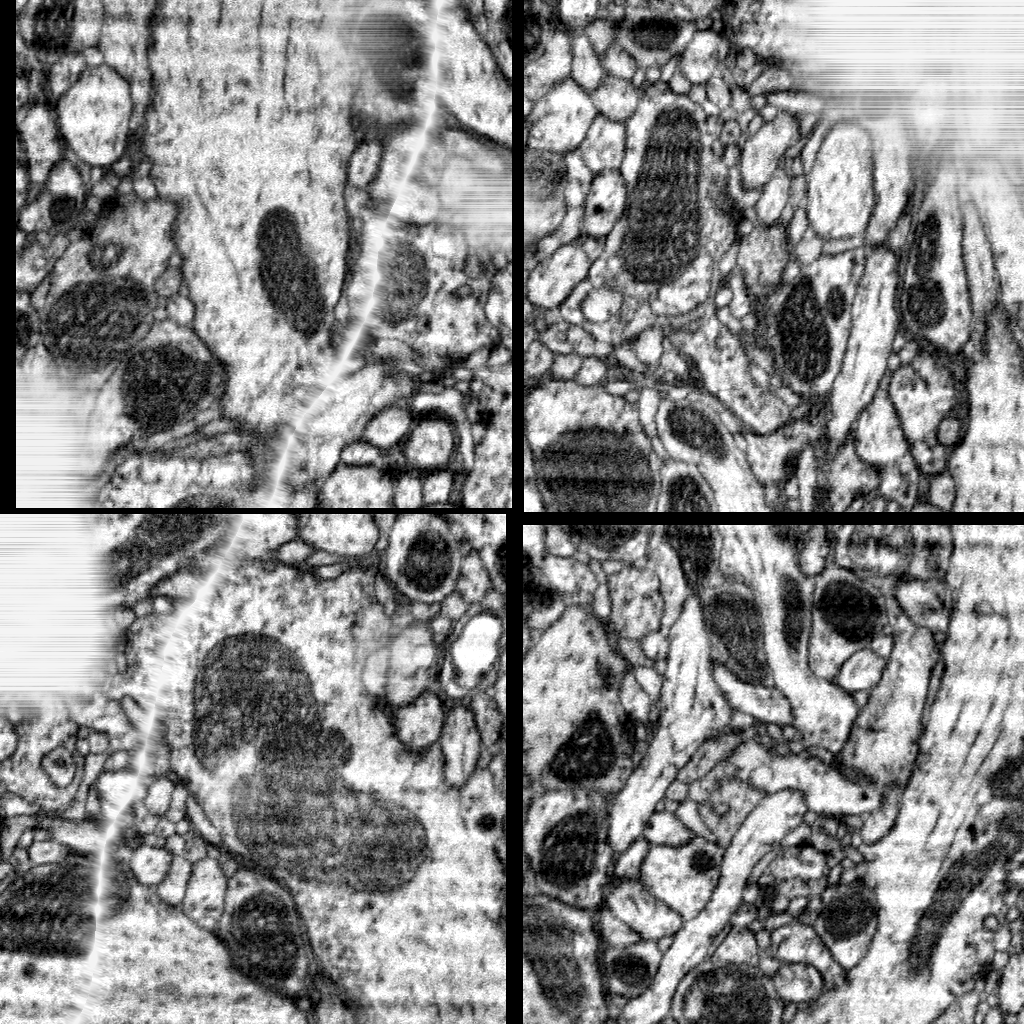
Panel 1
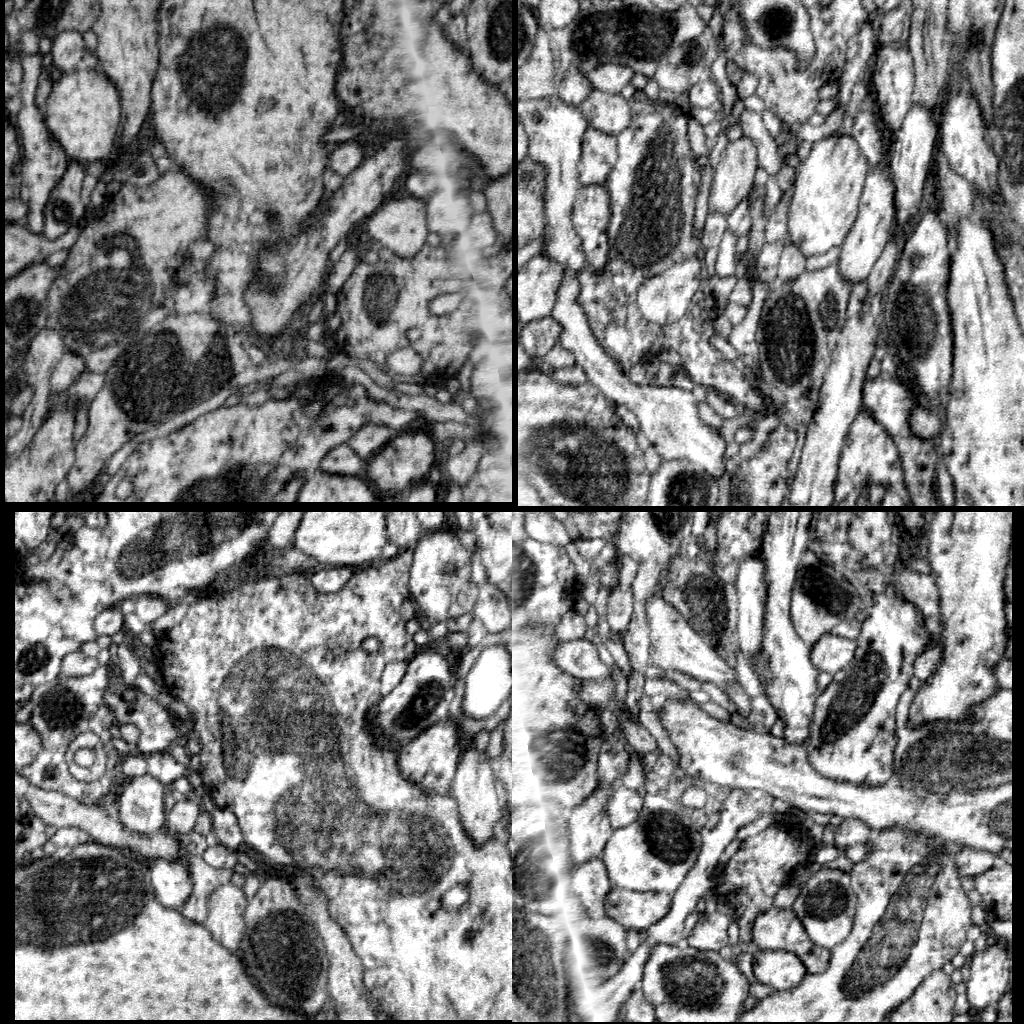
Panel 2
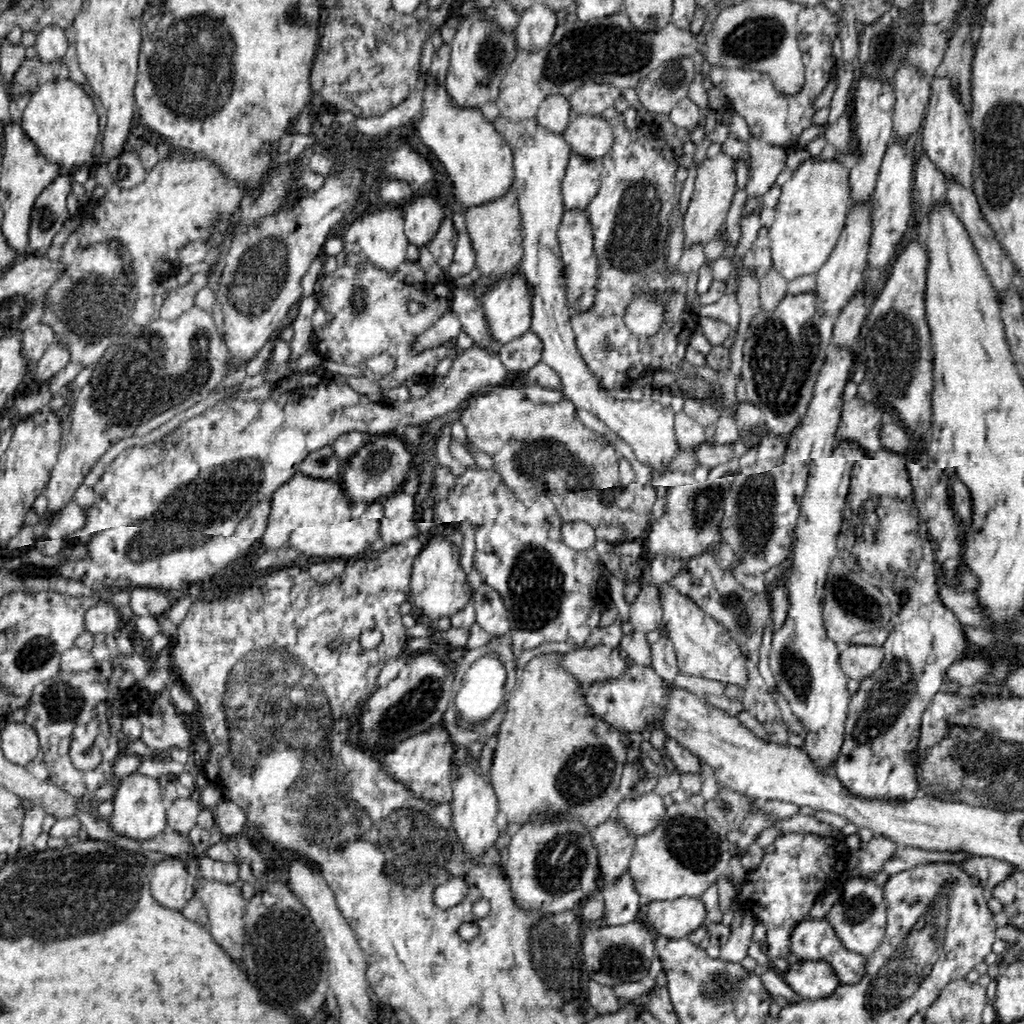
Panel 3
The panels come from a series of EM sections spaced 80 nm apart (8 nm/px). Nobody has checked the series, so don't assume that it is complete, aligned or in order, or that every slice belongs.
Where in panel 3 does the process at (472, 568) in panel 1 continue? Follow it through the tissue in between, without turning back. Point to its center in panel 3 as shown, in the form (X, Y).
(491, 614)

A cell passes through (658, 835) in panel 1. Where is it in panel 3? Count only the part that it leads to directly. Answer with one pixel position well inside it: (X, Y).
(640, 817)

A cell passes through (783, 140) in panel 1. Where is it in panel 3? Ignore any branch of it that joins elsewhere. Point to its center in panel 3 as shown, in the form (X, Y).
(716, 186)

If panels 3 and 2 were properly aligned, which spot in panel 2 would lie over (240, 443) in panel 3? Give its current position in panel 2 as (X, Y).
(260, 440)

